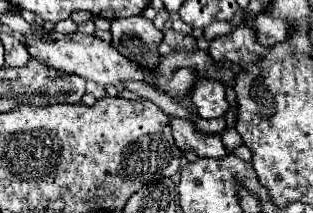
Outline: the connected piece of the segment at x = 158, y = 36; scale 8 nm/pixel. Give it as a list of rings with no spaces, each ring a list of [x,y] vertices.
[[[143,16],[113,20],[111,36],[113,46],[119,48],[119,52],[129,60],[141,62],[143,66],[157,64],[157,46],[163,42],[163,32],[157,30],[151,20]]]

